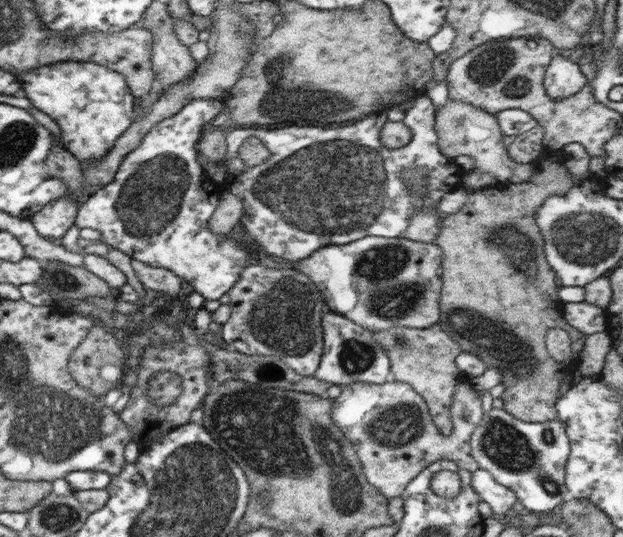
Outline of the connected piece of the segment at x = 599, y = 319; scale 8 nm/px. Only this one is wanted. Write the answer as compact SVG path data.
M585 301L564 303L562 316L569 325L587 336L604 332L607 328L605 310Z

